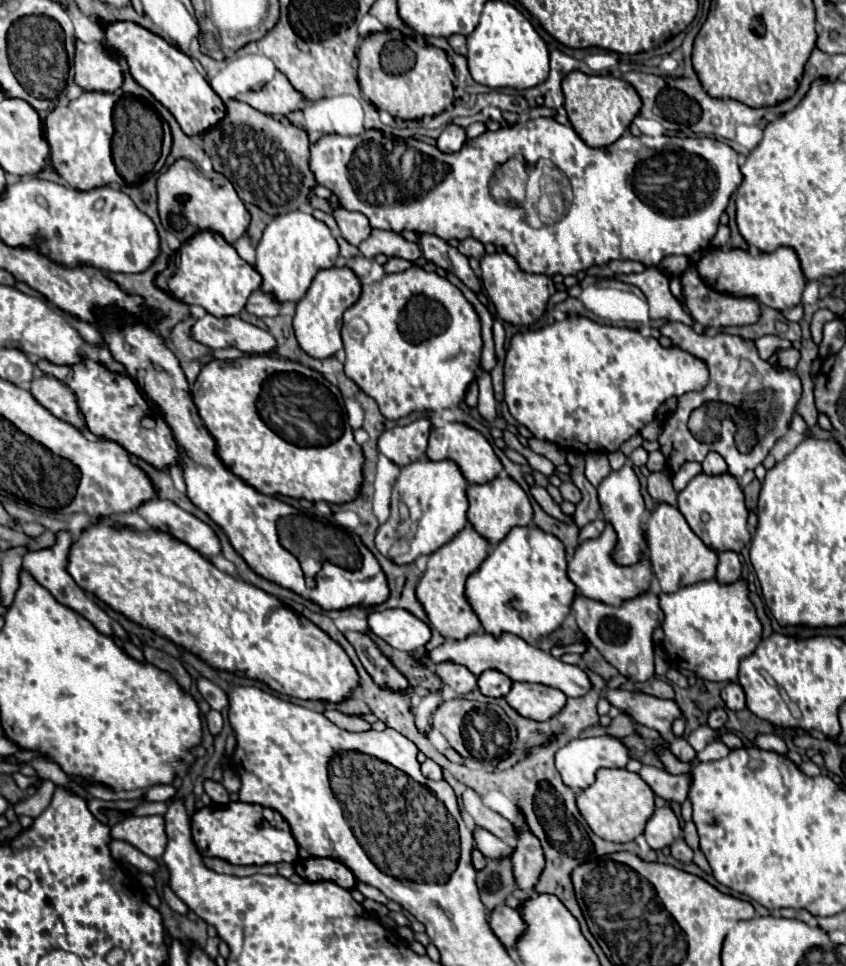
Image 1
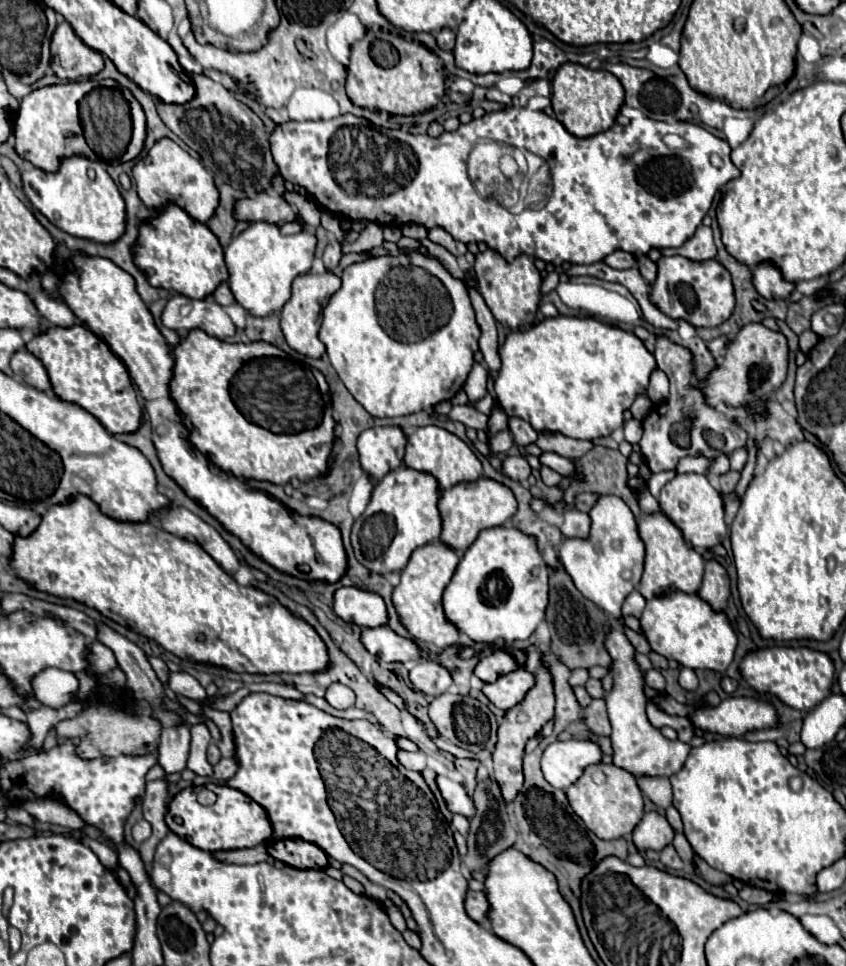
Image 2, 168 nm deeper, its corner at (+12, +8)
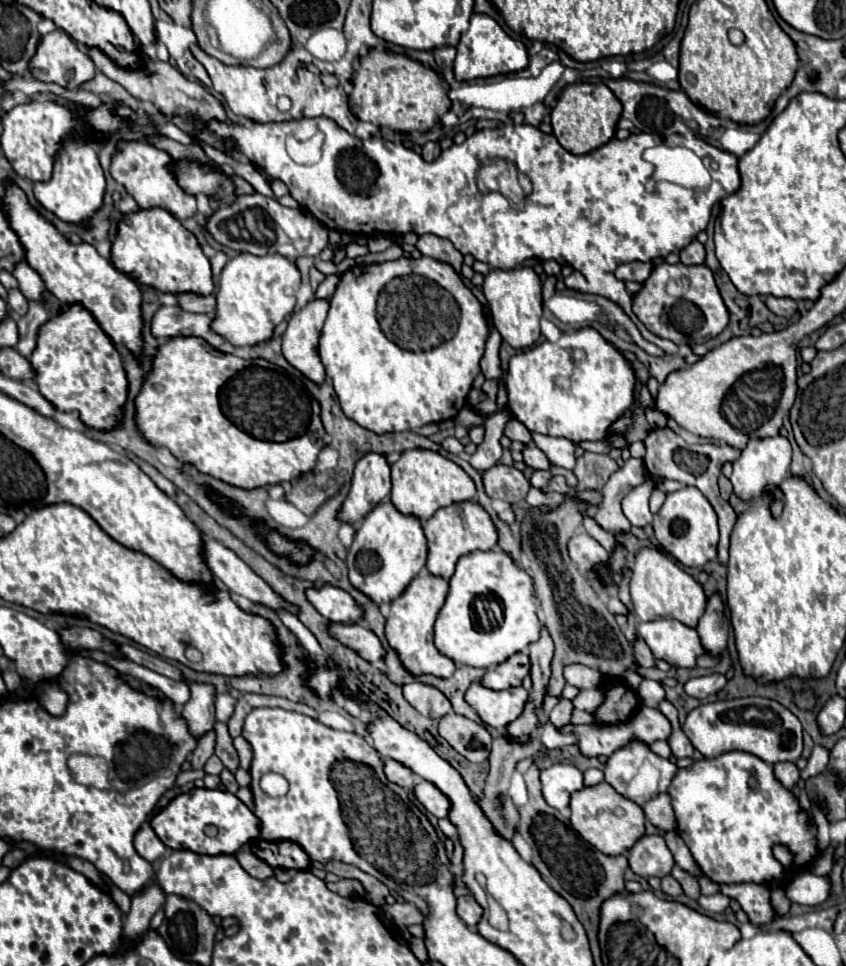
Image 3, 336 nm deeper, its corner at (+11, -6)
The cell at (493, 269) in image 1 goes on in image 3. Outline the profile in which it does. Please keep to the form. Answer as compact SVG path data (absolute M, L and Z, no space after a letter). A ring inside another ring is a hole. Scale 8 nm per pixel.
M532 268L514 270L492 270L484 280L484 296L490 302L494 316L494 326L502 334L504 342L512 348L528 348L540 338L540 318L542 318L542 290L540 278Z

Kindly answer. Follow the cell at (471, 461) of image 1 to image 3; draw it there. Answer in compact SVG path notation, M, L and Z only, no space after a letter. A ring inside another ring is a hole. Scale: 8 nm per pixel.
M406 450L400 454L400 460L390 468L392 478L392 492L390 502L396 506L398 512L406 516L416 516L420 522L426 522L436 510L456 504L474 500L476 488L470 476L452 460L440 456L438 452L430 450Z

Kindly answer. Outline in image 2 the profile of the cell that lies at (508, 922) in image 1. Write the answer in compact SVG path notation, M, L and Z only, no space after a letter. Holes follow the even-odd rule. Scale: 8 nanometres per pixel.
M469 890L467 892L467 898L465 898L465 910L467 914L479 922L479 924L485 924L489 920L489 900L487 900L487 894L485 892L473 892Z

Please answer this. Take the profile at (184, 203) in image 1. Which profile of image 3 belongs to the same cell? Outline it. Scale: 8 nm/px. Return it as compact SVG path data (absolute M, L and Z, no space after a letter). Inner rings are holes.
M122 140L116 144L116 154L112 156L110 174L126 188L126 192L138 202L140 208L164 208L172 212L178 220L186 220L196 214L196 198L186 194L170 174L166 174L166 158L170 154L154 148L142 140Z

